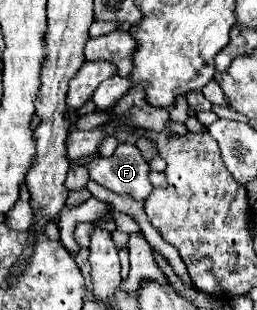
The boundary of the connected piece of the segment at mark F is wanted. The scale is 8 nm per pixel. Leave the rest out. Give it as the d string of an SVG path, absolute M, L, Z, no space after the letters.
M119 144L109 158L97 158L87 164L89 176L115 194L127 194L129 198L143 202L153 186L149 180L149 164L141 158L137 146Z

